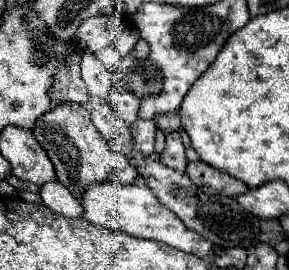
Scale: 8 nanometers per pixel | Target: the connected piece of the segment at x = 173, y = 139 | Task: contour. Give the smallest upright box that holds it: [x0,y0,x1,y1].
[159,131,187,171]

